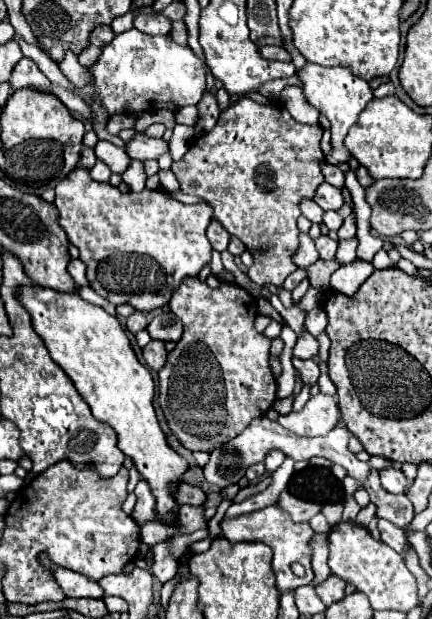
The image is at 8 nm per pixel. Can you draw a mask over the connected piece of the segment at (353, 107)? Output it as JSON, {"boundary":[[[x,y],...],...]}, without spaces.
{"boundary":[[[307,62],[301,69],[301,72],[296,72],[296,75],[303,80],[303,92],[307,96],[307,100],[329,118],[331,124],[331,145],[333,147],[329,156],[326,157],[329,164],[339,166],[343,162],[351,160],[349,150],[345,148],[345,136],[349,132],[351,126],[355,126],[355,122],[359,120],[359,114],[365,110],[365,106],[373,100],[373,90],[371,86],[357,78],[355,74],[351,74],[349,68],[337,66],[337,68],[323,68],[317,64]]]}

